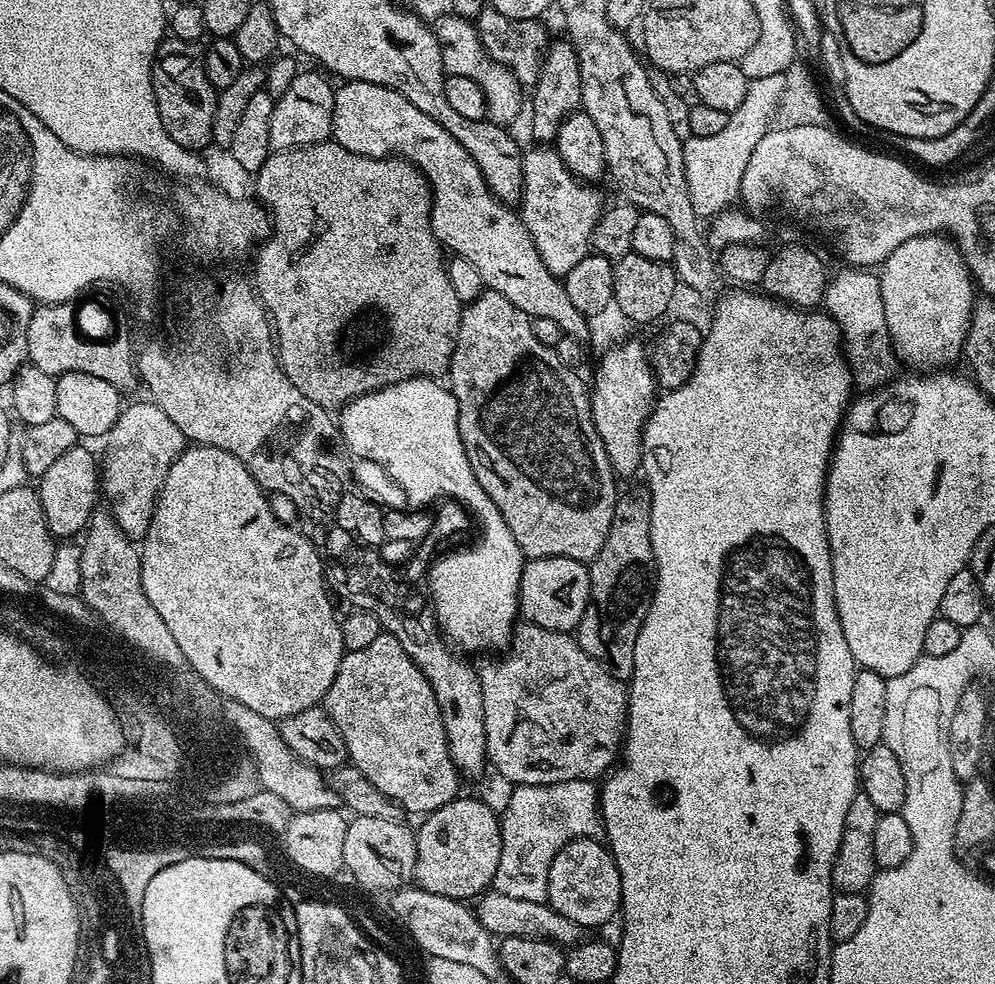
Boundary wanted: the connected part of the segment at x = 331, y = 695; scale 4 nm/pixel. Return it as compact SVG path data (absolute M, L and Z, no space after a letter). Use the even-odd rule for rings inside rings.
M381 631L370 646L344 653L322 707L342 734L352 767L405 813L427 814L457 799L458 770L448 753L436 695L391 632Z

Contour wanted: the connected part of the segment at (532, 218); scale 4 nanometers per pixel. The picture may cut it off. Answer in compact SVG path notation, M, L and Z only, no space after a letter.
M532 146L524 152L522 174L524 175L524 197L521 198L518 211L530 238L546 262L550 274L563 277L582 258L589 255L592 236L606 203L600 197L599 187L578 179L562 162L560 153L552 146Z

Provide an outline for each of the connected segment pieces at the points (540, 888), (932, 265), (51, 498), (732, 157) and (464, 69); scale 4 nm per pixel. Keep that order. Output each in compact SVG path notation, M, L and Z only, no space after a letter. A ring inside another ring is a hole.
M571 780L557 784L521 784L511 789L508 805L500 816L502 834L502 854L498 868L492 878L491 887L497 892L508 894L510 898L524 898L526 902L545 903L548 898L548 879L554 858L572 840L588 838L601 827L598 788L590 780Z
M933 234L930 236L909 236L901 239L891 254L885 258L884 263L879 265L878 275L880 277L880 289L882 290L882 306L884 307L884 317L886 318L886 326L888 333L892 339L892 351L896 353L901 361L904 360L908 364L929 364L929 369L940 370L945 366L952 366L955 360L961 359L964 351L964 339L968 333L968 323L972 317L972 305L974 303L974 281L968 272L968 268L964 265L964 259L955 243L947 235Z
M82 444L66 450L52 463L50 470L39 477L38 491L42 510L48 519L48 528L56 538L76 538L88 527L88 519L98 507L98 489L100 488L100 468L98 458Z
M782 72L770 74L769 77L758 78L751 81L747 86L745 101L738 110L731 113L728 124L714 138L698 138L692 136L683 141L684 145L684 169L686 170L686 186L690 190L690 202L694 202L694 210L697 217L715 217L717 214L733 207L740 199L740 187L742 186L742 176L746 172L746 164L750 162L750 152L758 142L762 142L765 132L771 129L776 107L784 99L785 79Z
M444 16L435 25L434 31L436 41L439 42L442 50L442 66L445 73L449 76L461 76L478 82L478 86L482 86L482 94L488 103L488 116L497 124L511 125L511 120L520 112L520 84L516 81L516 76L511 72L511 67L508 64L497 64L488 56L488 52L480 41L480 35L476 33L475 23L469 22L462 16Z

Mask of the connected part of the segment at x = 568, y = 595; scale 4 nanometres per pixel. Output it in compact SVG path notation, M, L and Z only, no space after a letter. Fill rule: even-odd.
M547 556L528 560L520 579L520 612L530 624L546 630L571 633L580 625L590 594L589 565L583 560Z

